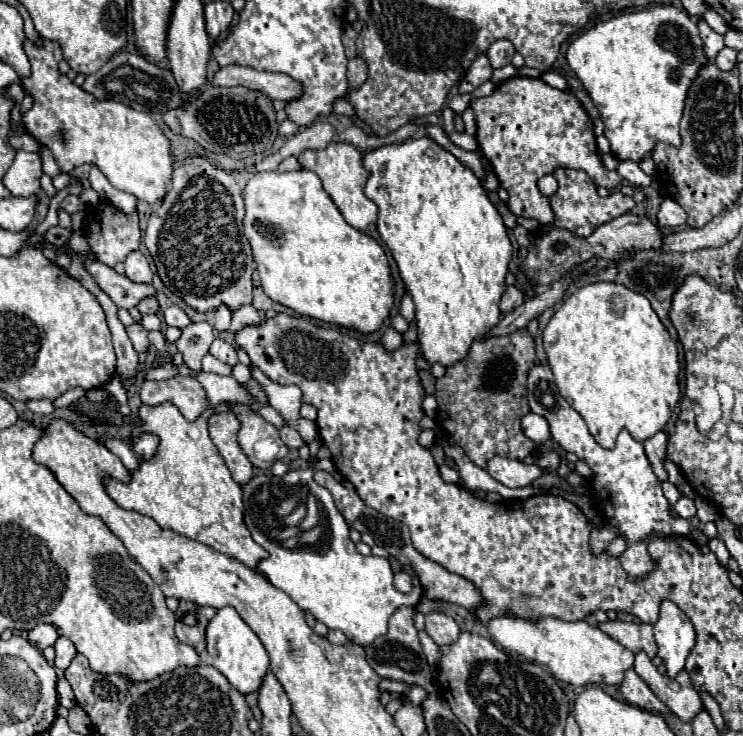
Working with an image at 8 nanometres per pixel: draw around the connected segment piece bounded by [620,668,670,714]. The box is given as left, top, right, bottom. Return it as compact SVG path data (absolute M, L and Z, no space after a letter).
M630 668L624 682L620 684L620 692L624 694L624 698L648 712L658 712L658 714L670 714L670 708L666 704L662 704L654 692L648 688L648 684L644 680L640 680L640 676Z

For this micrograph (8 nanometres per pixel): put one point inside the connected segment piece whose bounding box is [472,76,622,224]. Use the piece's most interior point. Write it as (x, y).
(526, 129)

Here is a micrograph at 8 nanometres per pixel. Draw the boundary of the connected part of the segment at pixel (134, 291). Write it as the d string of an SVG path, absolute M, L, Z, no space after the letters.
M94 258L94 262L84 260L84 266L86 266L86 270L96 278L98 286L112 298L112 302L114 302L118 308L130 310L130 308L134 308L142 298L156 294L154 286L130 282L126 276L120 276L120 274L116 274L112 268L108 268L108 266L104 266L102 262L98 262L98 258Z

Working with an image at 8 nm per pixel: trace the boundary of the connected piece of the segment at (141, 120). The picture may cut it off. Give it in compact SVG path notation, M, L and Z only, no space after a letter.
M42 38L40 44L34 44L32 40L24 40L24 52L32 64L32 74L22 78L22 90L24 94L32 96L34 104L30 110L22 112L22 124L26 132L30 132L40 146L48 146L52 150L60 170L68 174L82 164L94 164L100 168L100 172L108 178L108 182L114 188L134 194L138 200L144 200L148 204L154 204L156 200L160 200L166 194L166 184L172 178L172 160L170 160L170 142L166 140L158 124L148 114L136 112L134 108L122 102L96 100L90 92L76 86L68 76L60 74L58 42Z

